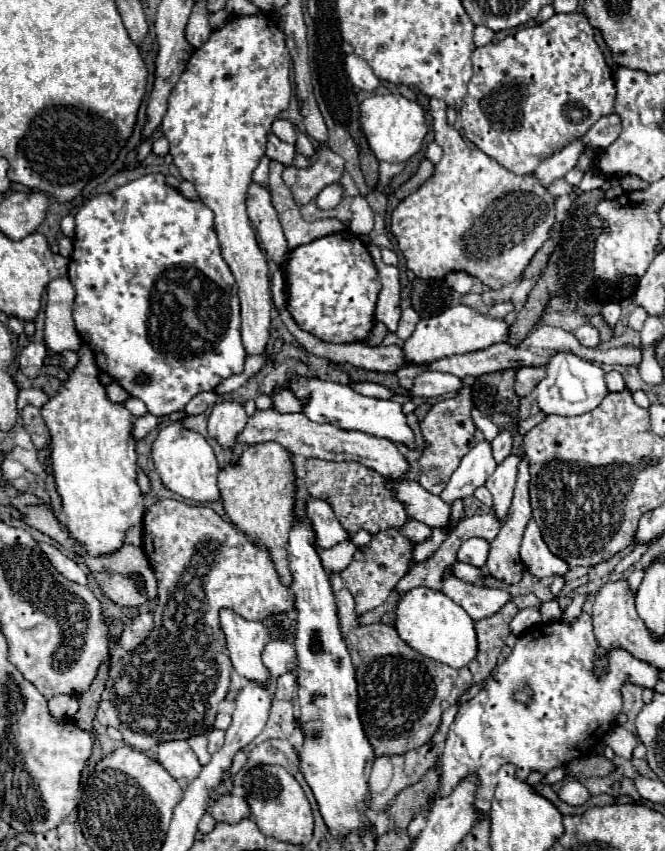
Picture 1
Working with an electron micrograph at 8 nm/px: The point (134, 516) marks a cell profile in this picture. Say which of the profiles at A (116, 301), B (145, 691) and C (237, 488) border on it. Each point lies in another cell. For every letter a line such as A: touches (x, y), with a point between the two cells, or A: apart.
A: touches (93, 356)
B: touches (142, 518)
C: apart

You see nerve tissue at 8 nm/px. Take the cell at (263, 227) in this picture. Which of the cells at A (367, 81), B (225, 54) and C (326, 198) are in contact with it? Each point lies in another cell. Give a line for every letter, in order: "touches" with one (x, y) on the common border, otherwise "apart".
A: apart
B: touches (246, 210)
C: apart

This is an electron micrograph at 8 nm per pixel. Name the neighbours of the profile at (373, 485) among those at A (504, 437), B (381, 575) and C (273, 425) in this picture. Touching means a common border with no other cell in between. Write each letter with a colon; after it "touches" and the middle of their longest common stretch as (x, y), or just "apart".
A: apart
B: touches (385, 530)
C: touches (359, 464)

